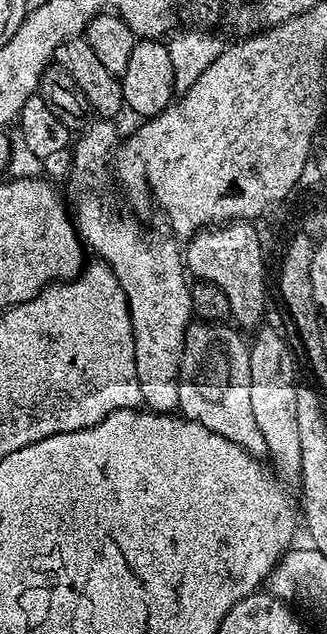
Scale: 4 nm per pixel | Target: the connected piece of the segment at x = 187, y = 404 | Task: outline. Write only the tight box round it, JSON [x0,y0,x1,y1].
[178,322,267,458]

